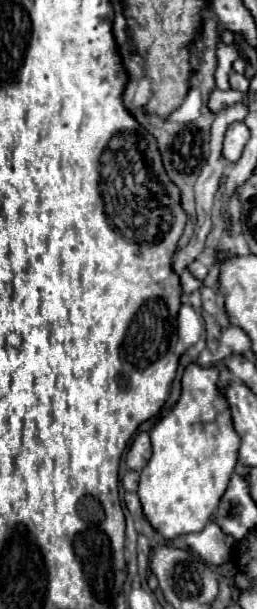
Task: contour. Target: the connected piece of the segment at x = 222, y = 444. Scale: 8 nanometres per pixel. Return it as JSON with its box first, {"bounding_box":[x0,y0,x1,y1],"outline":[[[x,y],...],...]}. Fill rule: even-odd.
{"bounding_box":[137,362,239,540],"outline":[[[191,362],[183,372],[181,396],[175,408],[171,410],[167,418],[161,418],[151,430],[153,456],[141,472],[137,494],[141,498],[145,518],[167,540],[181,536],[181,534],[189,534],[189,532],[199,532],[209,522],[223,492],[227,490],[229,478],[237,464],[239,434],[233,428],[233,418],[231,418],[227,396],[219,388],[219,374],[221,374],[219,366],[201,366],[199,362]]]}

